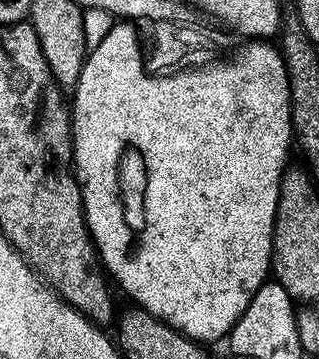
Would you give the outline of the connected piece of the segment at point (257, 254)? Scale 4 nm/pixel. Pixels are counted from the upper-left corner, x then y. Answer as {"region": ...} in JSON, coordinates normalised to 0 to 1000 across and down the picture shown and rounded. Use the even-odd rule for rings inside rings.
{"region":[[[357,64],[357,67],[348,67],[348,70],[345,70],[345,84],[342,84],[342,86],[339,86],[339,97],[326,97],[326,109],[313,109],[313,120],[310,120],[310,123],[307,123],[307,125],[304,125],[304,131],[298,131],[298,136],[288,136],[288,139],[279,139],[279,145],[273,145],[273,153],[270,153],[270,173],[266,173],[266,175],[263,175],[263,187],[260,187],[260,189],[257,189],[257,195],[254,195],[254,198],[251,198],[251,220],[248,220],[248,223],[245,223],[245,231],[241,231],[241,237],[235,237],[235,240],[232,240],[232,245],[229,245],[229,251],[226,251],[226,267],[232,267],[232,281],[229,281],[229,270],[226,270],[226,379],[229,379],[229,384],[232,384],[232,443],[229,443],[229,451],[226,451],[226,457],[229,457],[229,462],[232,462],[232,468],[235,468],[235,474],[238,474],[238,490],[241,490],[241,496],[245,496],[245,510],[248,510],[248,515],[254,515],[254,518],[257,518],[257,571],[260,571],[260,577],[263,577],[263,579],[266,579],[266,582],[270,582],[270,630],[276,630],[276,632],[279,632],[279,635],[282,635],[282,655],[285,655],[285,660],[292,660],[292,666],[295,666],[295,688],[298,688],[298,694],[304,694],[304,699],[307,699],[307,710],[310,710],[310,719],[313,719],[313,727],[317,727],[317,735],[320,735],[320,738],[323,738],[323,741],[326,741],[326,749],[329,749],[329,758],[332,758],[332,760],[335,760],[335,763],[342,763],[342,769],[345,769],[345,772],[348,772],[348,774],[354,774],[354,780],[357,780],[357,772],[361,772],[361,777],[364,777],[364,780],[370,780],[370,794],[373,794],[373,799],[376,799],[376,802],[382,802],[382,805],[386,805],[386,811],[389,811],[389,813],[395,813],[395,816],[398,816],[398,822],[401,822],[401,825],[408,825],[408,827],[411,827],[411,833],[414,833],[414,836],[420,836],[420,838],[411,838],[411,841],[417,841],[417,847],[420,847],[420,850],[423,850],[423,852],[429,852],[429,858],[439,858],[439,861],[461,861],[461,864],[464,864],[464,866],[467,866],[467,872],[470,872],[470,875],[473,875],[473,877],[476,877],[476,880],[483,880],[483,883],[498,883],[498,886],[502,886],[502,889],[505,889],[505,894],[511,894],[511,897],[514,897],[514,903],[520,903],[520,905],[536,905],[536,911],[542,911],[542,914],[545,914],[545,916],[555,916],[555,919],[558,919],[558,925],[561,925],[561,928],[571,928],[571,930],[577,930],[577,933],[580,933],[580,939],[589,939],[589,942],[596,942],[596,947],[602,947],[602,950],[618,950],[618,953],[624,953],[624,955],[649,955],[649,953],[646,953],[646,950],[683,950],[683,947],[690,947],[690,944],[693,944],[693,939],[696,939],[696,947],[699,947],[699,942],[705,942],[705,939],[708,939],[708,936],[712,936],[712,930],[718,930],[718,922],[721,922],[721,916],[724,916],[724,911],[730,911],[730,905],[734,905],[734,903],[737,903],[737,900],[740,900],[740,897],[743,897],[743,894],[746,894],[746,891],[749,891],[749,889],[752,889],[752,877],[765,877],[765,866],[768,866],[768,864],[771,864],[771,858],[774,858],[774,855],[777,855],[777,844],[790,844],[790,833],[793,833],[793,830],[796,830],[796,825],[799,825],[799,822],[803,822],[803,811],[815,811],[815,799],[818,799],[818,797],[821,797],[821,794],[828,794],[828,791],[834,791],[834,786],[837,786],[837,780],[840,780],[840,774],[843,774],[843,772],[846,772],[846,769],[850,769],[850,760],[853,760],[853,730],[856,730],[856,724],[859,724],[859,624],[862,624],[862,621],[865,621],[865,588],[868,588],[868,585],[871,585],[871,557],[875,557],[875,554],[878,554],[878,510],[881,510],[881,507],[884,507],[884,487],[887,487],[887,482],[893,482],[893,479],[897,479],[897,474],[900,474],[900,468],[903,468],[903,451],[897,451],[897,446],[903,446],[903,443],[906,443],[906,437],[909,437],[909,404],[912,404],[912,415],[915,415],[915,396],[918,396],[918,393],[922,393],[922,390],[925,390],[925,379],[922,379],[922,348],[918,348],[918,345],[915,345],[915,343],[912,343],[912,337],[909,337],[909,223],[906,223],[906,220],[903,220],[903,209],[900,209],[900,206],[897,206],[897,178],[893,178],[893,175],[890,175],[890,164],[887,164],[887,162],[884,162],[884,153],[881,153],[881,145],[875,145],[875,139],[871,139],[871,136],[868,136],[868,134],[862,134],[862,128],[859,128],[859,136],[856,136],[856,131],[853,131],[853,128],[846,128],[846,123],[850,123],[850,117],[846,117],[846,114],[843,114],[843,111],[834,111],[834,109],[796,109],[796,111],[787,111],[787,114],[784,114],[784,117],[781,117],[781,120],[771,120],[771,123],[762,123],[762,125],[771,125],[771,128],[765,128],[765,131],[762,131],[762,136],[759,136],[759,139],[752,139],[752,142],[749,142],[749,148],[746,148],[746,150],[740,150],[740,153],[737,153],[737,159],[734,159],[734,162],[727,162],[727,164],[724,164],[724,170],[683,170],[683,173],[677,173],[677,170],[680,170],[680,167],[674,167],[674,170],[671,170],[671,173],[668,173],[668,175],[649,175],[649,178],[643,178],[643,181],[636,181],[636,184],[630,184],[630,187],[586,187],[586,189],[580,189],[580,192],[574,192],[574,195],[567,195],[567,198],[549,198],[549,201],[542,201],[542,203],[536,203],[536,206],[530,206],[530,209],[486,209],[486,206],[480,206],[480,203],[473,203],[473,201],[467,201],[467,198],[464,198],[464,181],[461,181],[461,173],[458,173],[458,170],[455,170],[455,167],[451,167],[451,125],[448,125],[448,117],[445,117],[445,125],[442,125],[442,120],[439,120],[439,117],[433,117],[433,92],[429,92],[429,86],[426,86],[426,84],[420,84],[420,81],[417,81],[417,75],[414,75],[414,72],[408,72],[408,70],[417,70],[417,67],[408,67],[408,64]]]}

